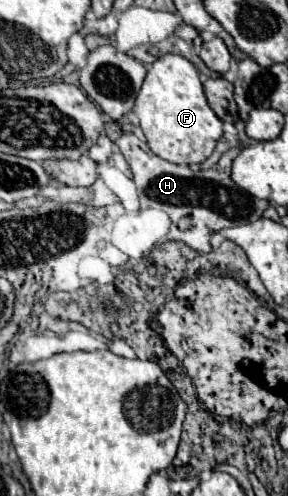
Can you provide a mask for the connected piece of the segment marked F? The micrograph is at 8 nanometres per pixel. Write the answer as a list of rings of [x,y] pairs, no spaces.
[[[162,55],[148,67],[134,113],[152,153],[176,165],[204,163],[224,133],[222,119],[214,115],[204,97],[198,69],[182,55]]]

